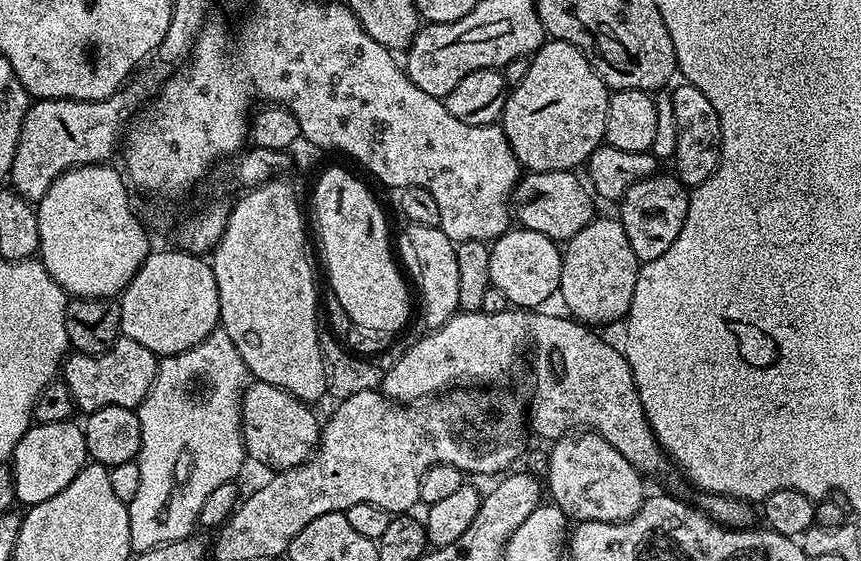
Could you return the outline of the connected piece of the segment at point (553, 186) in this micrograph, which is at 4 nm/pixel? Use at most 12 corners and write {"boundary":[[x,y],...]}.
{"boundary":[[572,170],[521,175],[515,223],[567,242],[597,215]]}

